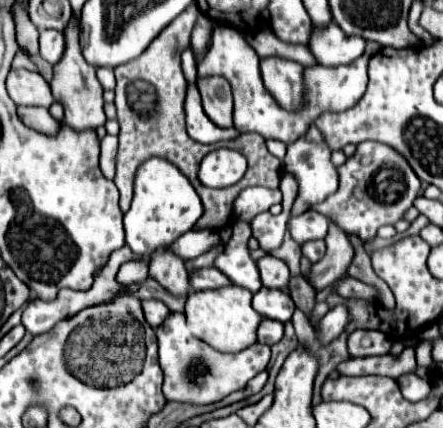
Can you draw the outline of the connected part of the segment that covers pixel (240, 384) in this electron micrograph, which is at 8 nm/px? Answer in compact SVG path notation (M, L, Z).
M169 314L169 320L165 320L159 328L157 328L157 342L159 342L159 364L163 370L163 396L167 400L173 402L183 402L183 404L193 404L193 406L205 406L205 404L215 404L219 400L223 400L225 396L229 396L231 392L243 390L247 386L247 382L257 376L259 372L263 372L269 364L269 346L265 344L257 344L257 346L249 346L243 352L237 354L225 354L215 350L213 346L209 346L207 342L195 338L187 328L185 328L185 314Z

